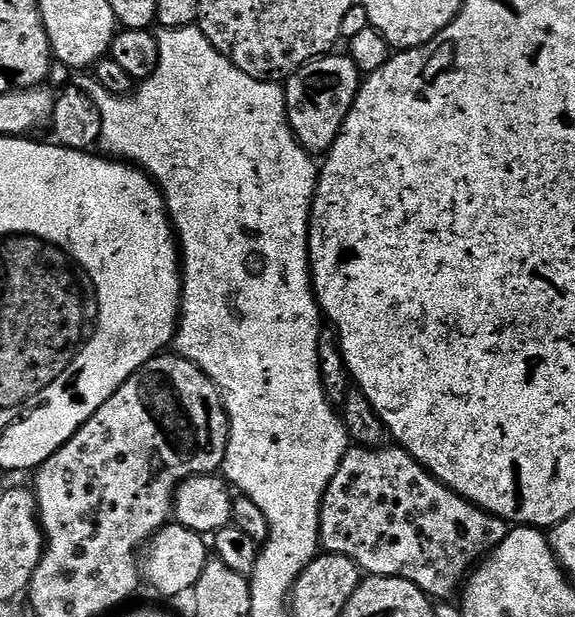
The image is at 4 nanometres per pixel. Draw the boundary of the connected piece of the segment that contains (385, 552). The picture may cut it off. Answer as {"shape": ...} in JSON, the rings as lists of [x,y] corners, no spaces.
{"shape":[[[354,444],[347,449],[345,456],[340,460],[340,464],[336,468],[336,476],[332,476],[332,480],[322,497],[320,528],[318,529],[320,546],[325,553],[348,556],[348,560],[355,562],[359,570],[376,578],[403,578],[408,580],[412,584],[416,584],[416,588],[423,590],[426,597],[431,600],[453,599],[453,594],[456,593],[455,595],[457,595],[463,589],[471,571],[489,555],[490,551],[495,550],[505,540],[507,533],[507,522],[502,518],[498,518],[495,514],[488,513],[487,510],[474,506],[468,499],[461,498],[455,490],[449,490],[440,479],[426,471],[408,451],[403,450],[397,444],[386,444],[375,449]]]}

